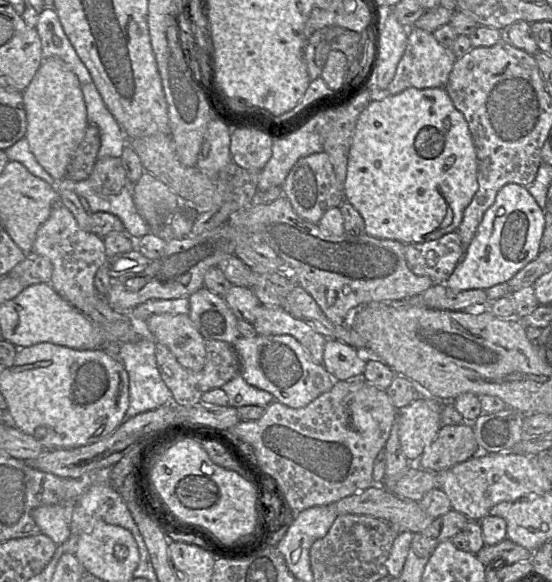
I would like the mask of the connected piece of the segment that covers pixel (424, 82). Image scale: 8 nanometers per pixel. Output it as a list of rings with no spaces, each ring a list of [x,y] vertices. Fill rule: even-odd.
[[[416,27],[408,28],[407,46],[397,65],[395,76],[386,89],[387,93],[395,95],[411,87],[445,88],[456,59],[453,52],[440,45],[432,33]]]

